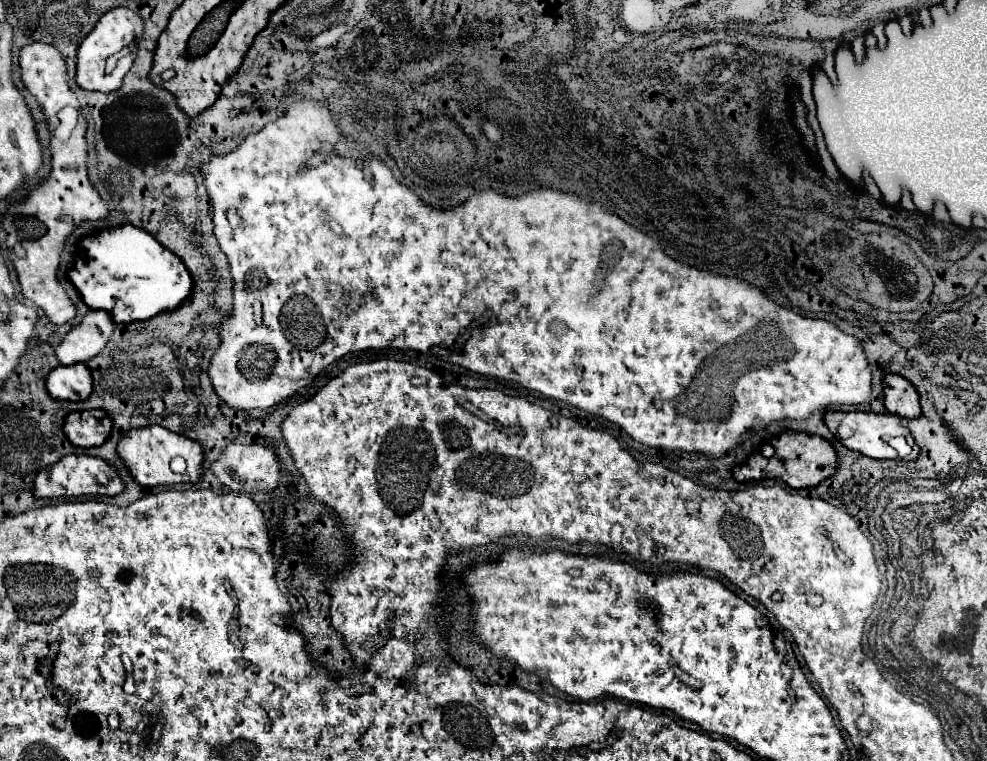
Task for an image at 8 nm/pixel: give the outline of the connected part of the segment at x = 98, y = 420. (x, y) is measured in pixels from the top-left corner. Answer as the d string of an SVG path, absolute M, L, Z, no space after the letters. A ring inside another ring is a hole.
M104 410L70 412L64 418L66 438L80 448L104 444L110 430L112 430L112 420L108 418L108 414L104 414Z

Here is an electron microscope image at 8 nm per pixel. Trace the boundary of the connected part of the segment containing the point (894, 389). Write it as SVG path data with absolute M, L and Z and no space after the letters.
M886 374L882 380L884 386L884 406L888 412L898 414L902 418L918 418L920 402L914 386L896 374Z

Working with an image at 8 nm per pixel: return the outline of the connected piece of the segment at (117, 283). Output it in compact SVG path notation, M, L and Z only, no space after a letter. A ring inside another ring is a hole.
M120 224L80 238L74 264L66 274L88 308L106 310L114 322L124 324L174 310L192 292L192 278L184 262L152 234L132 224Z

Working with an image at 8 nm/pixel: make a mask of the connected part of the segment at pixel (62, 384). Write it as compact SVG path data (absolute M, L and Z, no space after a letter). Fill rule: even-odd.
M86 364L56 366L46 378L46 390L56 400L80 402L92 392L92 376Z

